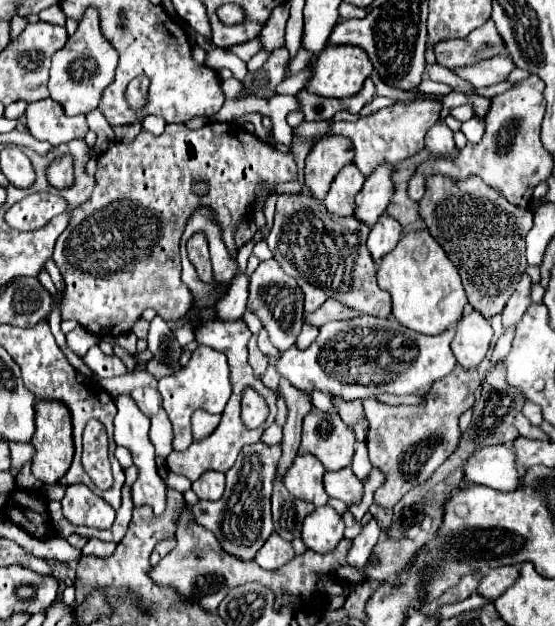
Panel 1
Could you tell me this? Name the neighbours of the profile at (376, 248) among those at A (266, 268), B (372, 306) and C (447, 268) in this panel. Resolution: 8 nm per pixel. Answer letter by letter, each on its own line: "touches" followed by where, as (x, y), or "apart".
A: apart
B: touches (367, 247)
C: touches (392, 250)

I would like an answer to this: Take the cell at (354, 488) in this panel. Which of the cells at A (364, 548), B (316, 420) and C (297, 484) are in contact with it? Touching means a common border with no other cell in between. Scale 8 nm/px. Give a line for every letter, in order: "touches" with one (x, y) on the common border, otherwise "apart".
A: apart
B: touches (337, 470)
C: touches (323, 485)

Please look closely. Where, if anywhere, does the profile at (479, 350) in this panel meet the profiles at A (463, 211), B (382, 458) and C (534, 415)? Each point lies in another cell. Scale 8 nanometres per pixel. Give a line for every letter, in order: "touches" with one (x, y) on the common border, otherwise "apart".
A: touches (480, 313)
B: touches (465, 368)
C: apart

